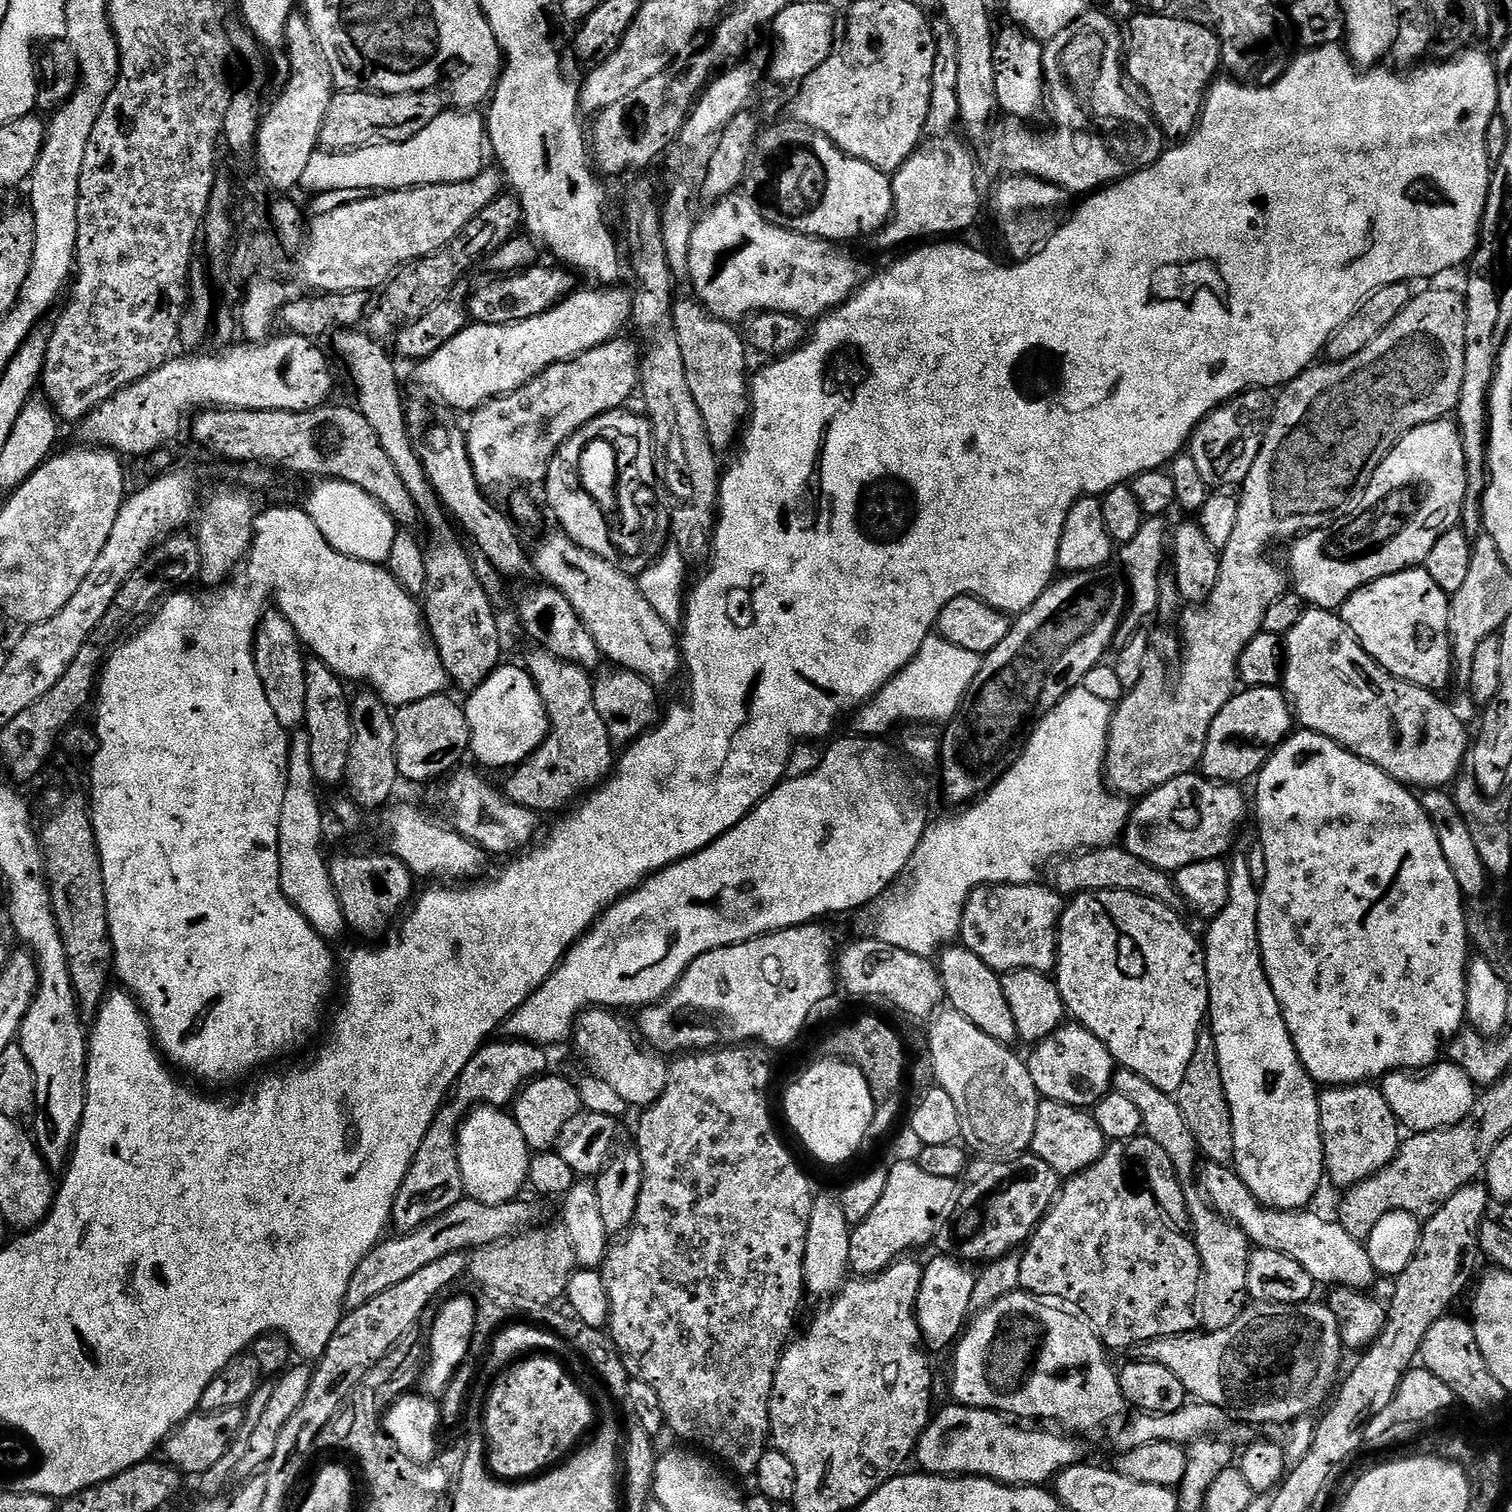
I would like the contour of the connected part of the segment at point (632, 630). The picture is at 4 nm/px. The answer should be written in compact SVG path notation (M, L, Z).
M553 530L536 548L534 555L534 572L541 576L543 583L549 588L557 588L566 596L570 606L578 614L578 618L586 626L586 630L598 642L601 657L605 661L613 660L617 669L632 671L641 675L657 689L663 690L676 675L682 672L682 657L680 655L680 641L673 625L662 622L658 614L642 598L642 590L635 579L632 580L617 565L606 558L598 558L598 554L590 554L578 546L569 536L559 530Z

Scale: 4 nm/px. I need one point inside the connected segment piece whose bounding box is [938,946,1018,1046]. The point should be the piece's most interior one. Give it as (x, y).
(974, 989)

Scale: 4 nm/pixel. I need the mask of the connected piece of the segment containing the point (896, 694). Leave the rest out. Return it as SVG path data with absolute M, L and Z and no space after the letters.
M938 634L928 636L926 642L922 642L922 650L914 654L909 664L893 680L885 682L879 692L855 713L855 731L865 738L884 738L899 720L923 722L928 726L936 726L932 724L939 720L951 720L974 678L978 678L980 662L981 657L970 650L962 650L962 646L954 646Z

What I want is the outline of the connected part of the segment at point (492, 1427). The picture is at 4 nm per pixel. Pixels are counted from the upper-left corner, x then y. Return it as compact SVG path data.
M520 1363L491 1385L490 1390L500 1387L500 1400L483 1409L486 1463L491 1475L504 1482L535 1477L563 1461L585 1439L586 1416L594 1412L593 1401L579 1383L570 1386L570 1382L538 1378L538 1372L518 1370Z

